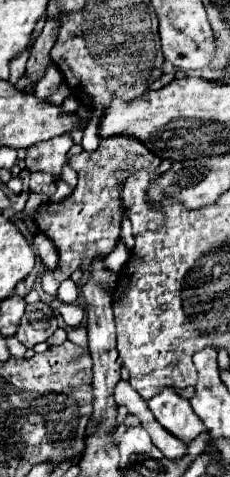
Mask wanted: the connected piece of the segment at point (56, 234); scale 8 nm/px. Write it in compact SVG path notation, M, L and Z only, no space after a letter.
M128 136L100 140L96 152L80 152L70 158L70 166L78 172L78 184L68 198L64 198L62 202L40 204L32 214L16 214L18 220L26 220L30 216L38 224L40 232L46 234L56 246L58 266L54 270L46 270L42 276L42 288L46 294L56 296L58 286L68 280L74 270L88 270L94 256L106 258L114 250L120 238L122 180L132 172L158 168L158 164L160 160L138 140L132 140Z

